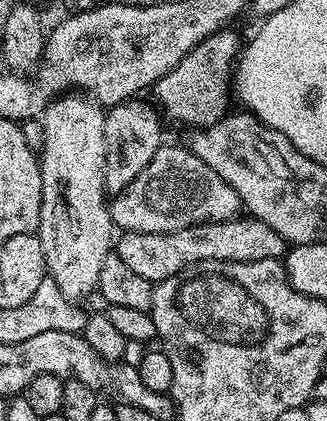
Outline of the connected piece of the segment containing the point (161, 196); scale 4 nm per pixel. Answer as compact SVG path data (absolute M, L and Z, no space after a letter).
M161 144L150 164L130 180L121 194L111 199L110 209L112 225L117 231L165 234L203 222L225 222L237 217L242 207L238 192L234 192L206 160L198 160L187 145Z

